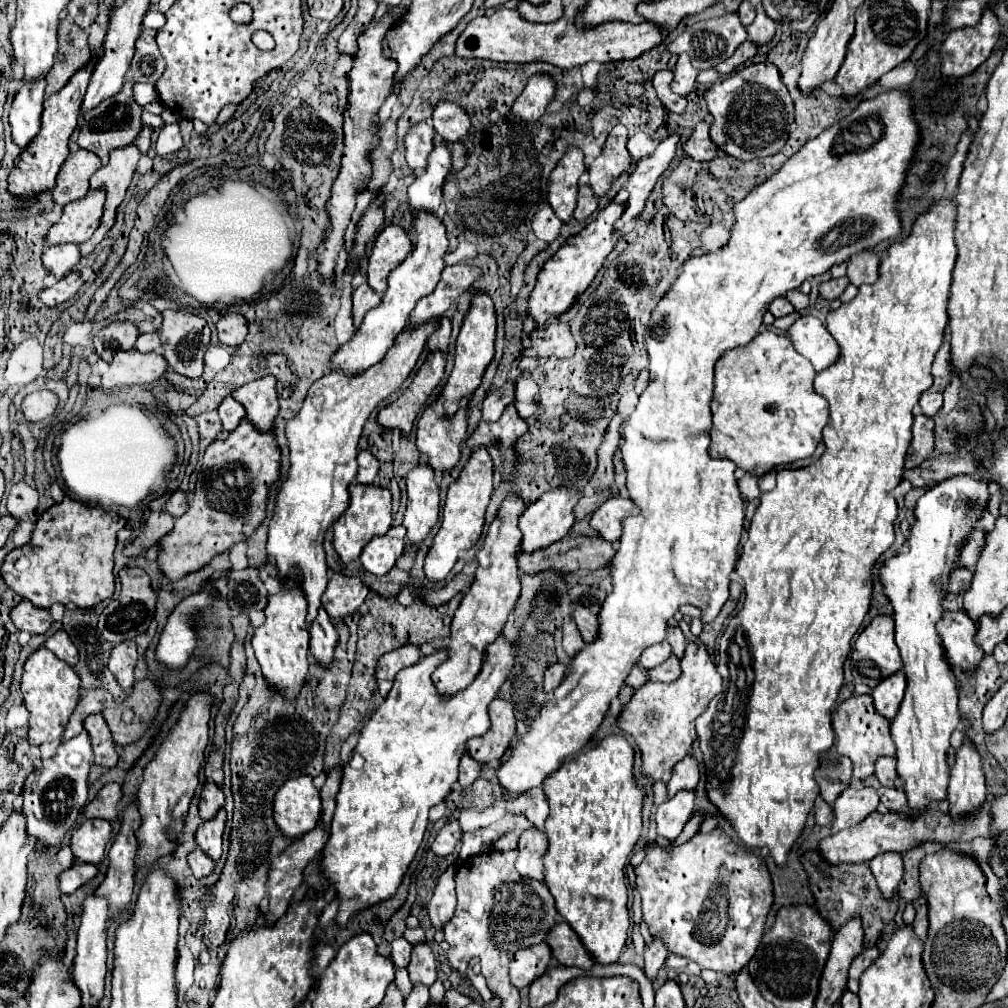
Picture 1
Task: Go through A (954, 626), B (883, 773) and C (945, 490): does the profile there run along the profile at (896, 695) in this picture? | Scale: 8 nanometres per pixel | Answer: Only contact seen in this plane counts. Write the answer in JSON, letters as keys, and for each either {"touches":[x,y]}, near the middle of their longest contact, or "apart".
{"A":"apart","B":"apart","C":{"touches":[903,694]}}

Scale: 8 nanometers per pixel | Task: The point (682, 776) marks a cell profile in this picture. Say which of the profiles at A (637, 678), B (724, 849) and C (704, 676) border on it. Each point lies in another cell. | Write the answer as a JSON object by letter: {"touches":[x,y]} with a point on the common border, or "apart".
{"A":"apart","B":"apart","C":{"touches":[674,765]}}

